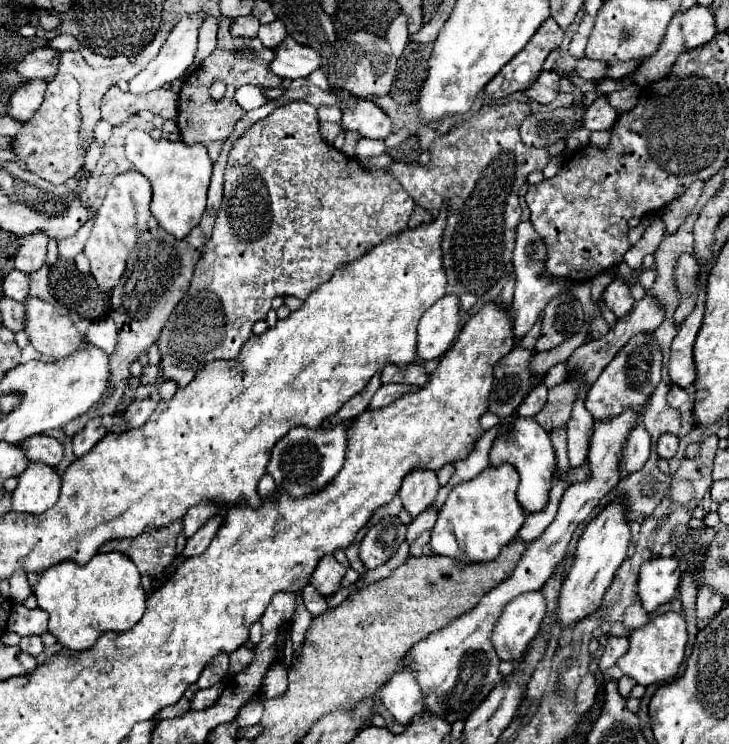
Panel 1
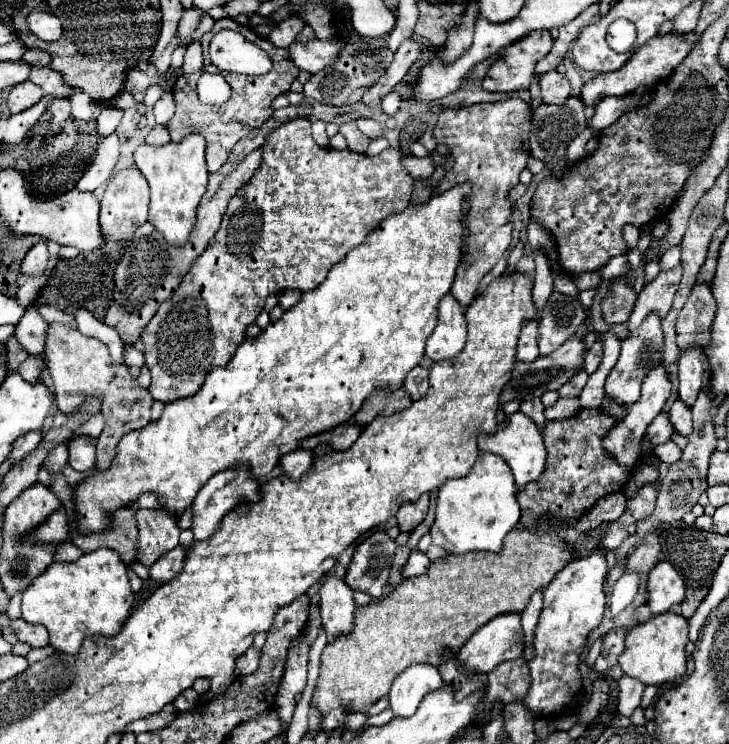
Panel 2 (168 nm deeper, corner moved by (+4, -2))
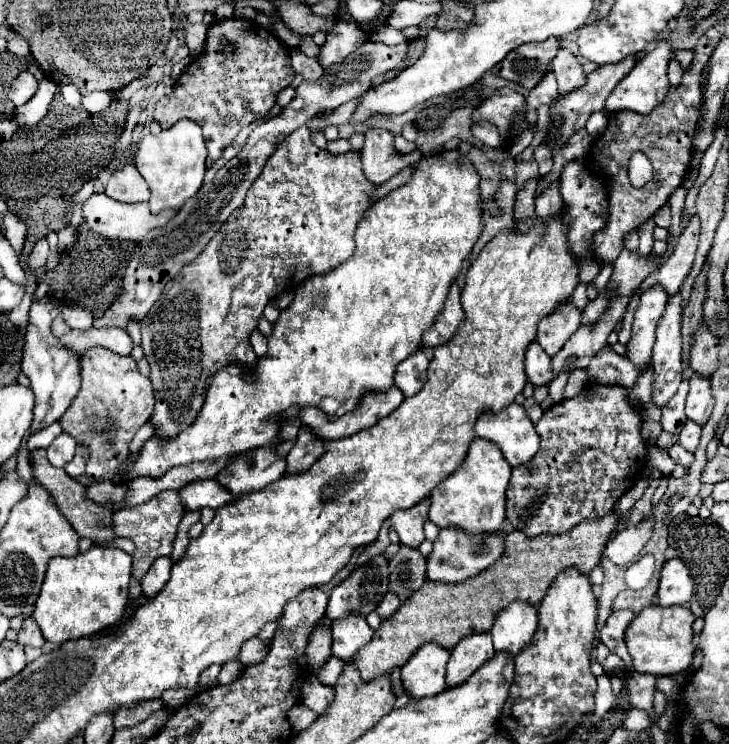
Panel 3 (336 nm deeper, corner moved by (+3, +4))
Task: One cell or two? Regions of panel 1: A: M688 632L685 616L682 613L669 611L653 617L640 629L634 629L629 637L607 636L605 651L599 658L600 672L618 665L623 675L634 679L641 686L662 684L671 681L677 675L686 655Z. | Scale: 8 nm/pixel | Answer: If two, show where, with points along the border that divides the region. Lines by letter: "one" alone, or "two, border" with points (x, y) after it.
A: two, border (628, 637), (629, 646), (616, 663)

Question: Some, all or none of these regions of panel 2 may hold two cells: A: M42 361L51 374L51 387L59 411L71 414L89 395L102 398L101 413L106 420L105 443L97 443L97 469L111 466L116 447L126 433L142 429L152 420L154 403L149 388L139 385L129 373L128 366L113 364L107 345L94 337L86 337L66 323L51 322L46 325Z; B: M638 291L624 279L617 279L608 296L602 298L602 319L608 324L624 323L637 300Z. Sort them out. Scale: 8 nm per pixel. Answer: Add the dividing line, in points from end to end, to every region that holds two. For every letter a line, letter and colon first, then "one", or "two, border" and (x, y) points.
A: one
B: one

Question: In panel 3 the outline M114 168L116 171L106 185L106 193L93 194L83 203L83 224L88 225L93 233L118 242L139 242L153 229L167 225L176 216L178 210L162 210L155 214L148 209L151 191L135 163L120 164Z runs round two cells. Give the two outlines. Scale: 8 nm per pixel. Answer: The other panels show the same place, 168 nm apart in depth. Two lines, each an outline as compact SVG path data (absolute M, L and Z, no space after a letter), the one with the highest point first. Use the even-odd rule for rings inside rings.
M129 162L114 167L108 185L106 195L122 203L149 202L151 191L148 182L141 177L136 164Z
M93 194L83 203L83 224L88 225L90 230L101 237L113 241L135 241L139 242L148 236L149 232L164 225L173 219L178 210L162 210L159 214L152 213L148 209L149 202L122 203L111 199L106 194Z

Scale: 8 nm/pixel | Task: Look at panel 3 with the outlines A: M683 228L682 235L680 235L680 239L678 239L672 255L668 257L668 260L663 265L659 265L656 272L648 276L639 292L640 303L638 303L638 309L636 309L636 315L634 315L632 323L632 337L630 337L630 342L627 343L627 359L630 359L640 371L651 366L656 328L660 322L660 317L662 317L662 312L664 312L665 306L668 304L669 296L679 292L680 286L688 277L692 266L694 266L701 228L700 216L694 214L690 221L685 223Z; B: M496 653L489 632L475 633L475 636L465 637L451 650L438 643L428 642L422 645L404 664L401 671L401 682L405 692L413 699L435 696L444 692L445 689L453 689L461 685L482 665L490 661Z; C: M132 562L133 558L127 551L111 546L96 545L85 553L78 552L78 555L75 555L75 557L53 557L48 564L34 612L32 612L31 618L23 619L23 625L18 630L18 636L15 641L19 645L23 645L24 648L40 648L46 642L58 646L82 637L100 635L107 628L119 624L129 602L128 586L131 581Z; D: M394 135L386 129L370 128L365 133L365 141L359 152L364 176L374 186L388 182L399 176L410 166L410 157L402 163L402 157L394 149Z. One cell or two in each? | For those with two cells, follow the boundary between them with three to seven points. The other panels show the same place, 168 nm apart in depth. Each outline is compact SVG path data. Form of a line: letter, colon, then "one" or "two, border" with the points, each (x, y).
A: two, border (641, 289), (658, 283), (669, 295)
B: two, border (451, 650), (445, 666), (444, 682), (446, 688)
C: two, border (31, 618), (39, 629), (47, 641)
D: one

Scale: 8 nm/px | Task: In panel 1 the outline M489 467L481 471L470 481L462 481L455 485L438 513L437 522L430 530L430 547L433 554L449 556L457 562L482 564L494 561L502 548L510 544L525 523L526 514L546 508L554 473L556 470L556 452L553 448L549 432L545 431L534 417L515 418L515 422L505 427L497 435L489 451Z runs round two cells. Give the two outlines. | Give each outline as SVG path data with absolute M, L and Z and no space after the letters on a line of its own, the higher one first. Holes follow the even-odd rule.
M518 416L512 425L505 427L493 441L488 460L491 466L507 463L515 467L520 478L516 495L526 514L546 508L551 486L555 479L556 452L549 432L545 431L534 417Z
M489 464L477 477L455 485L430 530L429 544L433 554L449 556L452 560L468 564L494 561L502 548L518 536L519 529L525 523L526 512L516 495L519 480L513 465Z

